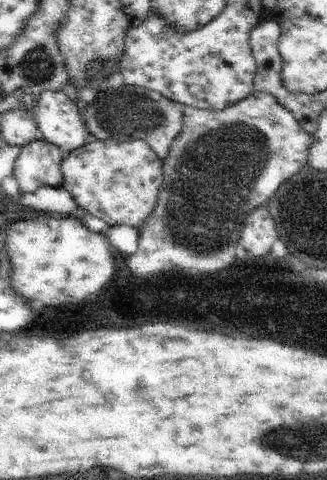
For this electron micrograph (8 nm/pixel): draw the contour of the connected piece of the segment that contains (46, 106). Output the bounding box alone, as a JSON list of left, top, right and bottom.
[31,90,90,152]

